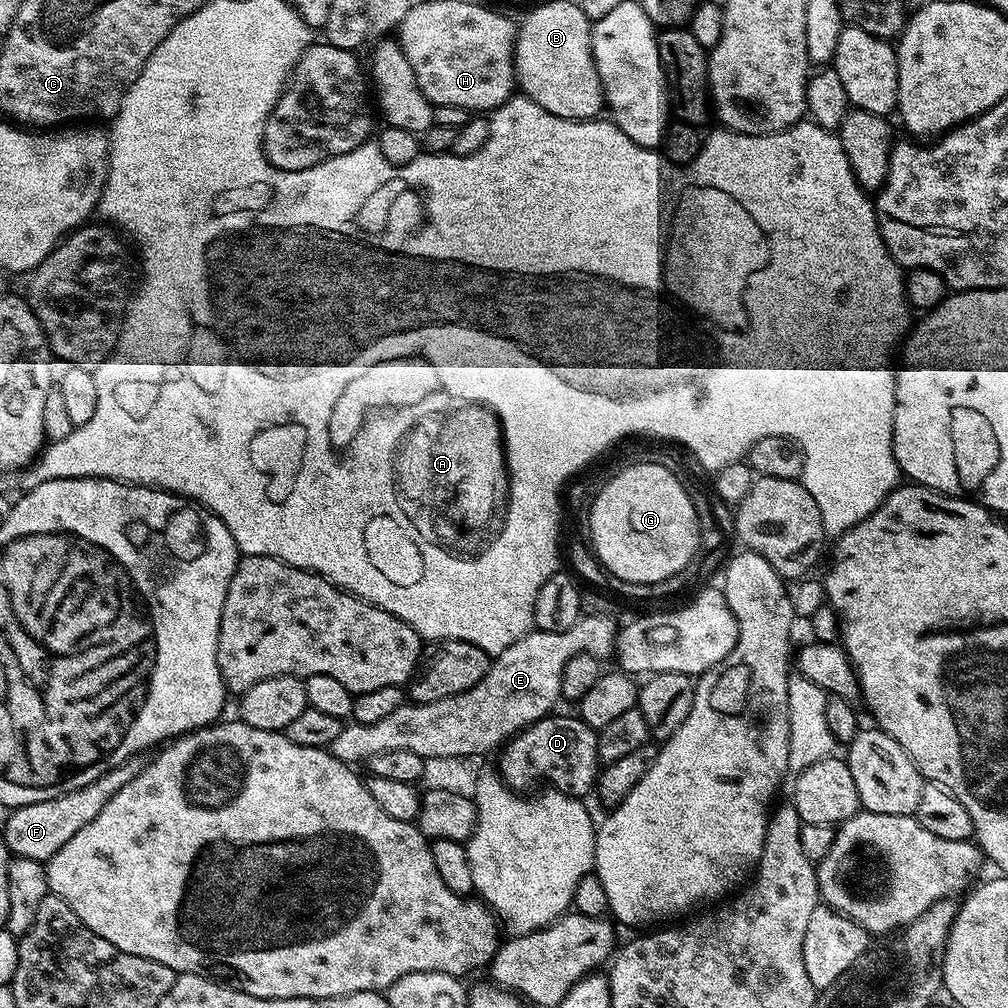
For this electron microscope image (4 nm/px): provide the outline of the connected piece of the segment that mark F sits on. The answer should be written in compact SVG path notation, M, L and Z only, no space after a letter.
M143 755L131 756L109 772L102 772L86 786L71 789L61 796L49 796L42 802L13 807L2 832L9 853L12 856L47 862L51 856L58 854L58 850L62 850L62 846L66 846L66 842L70 842L70 838L74 838L74 834L78 834L78 830L82 830L82 826L94 822L94 818L102 814L102 806L106 806L106 802L110 802L110 798L114 798L114 794L118 794L126 782L137 777L145 763Z

